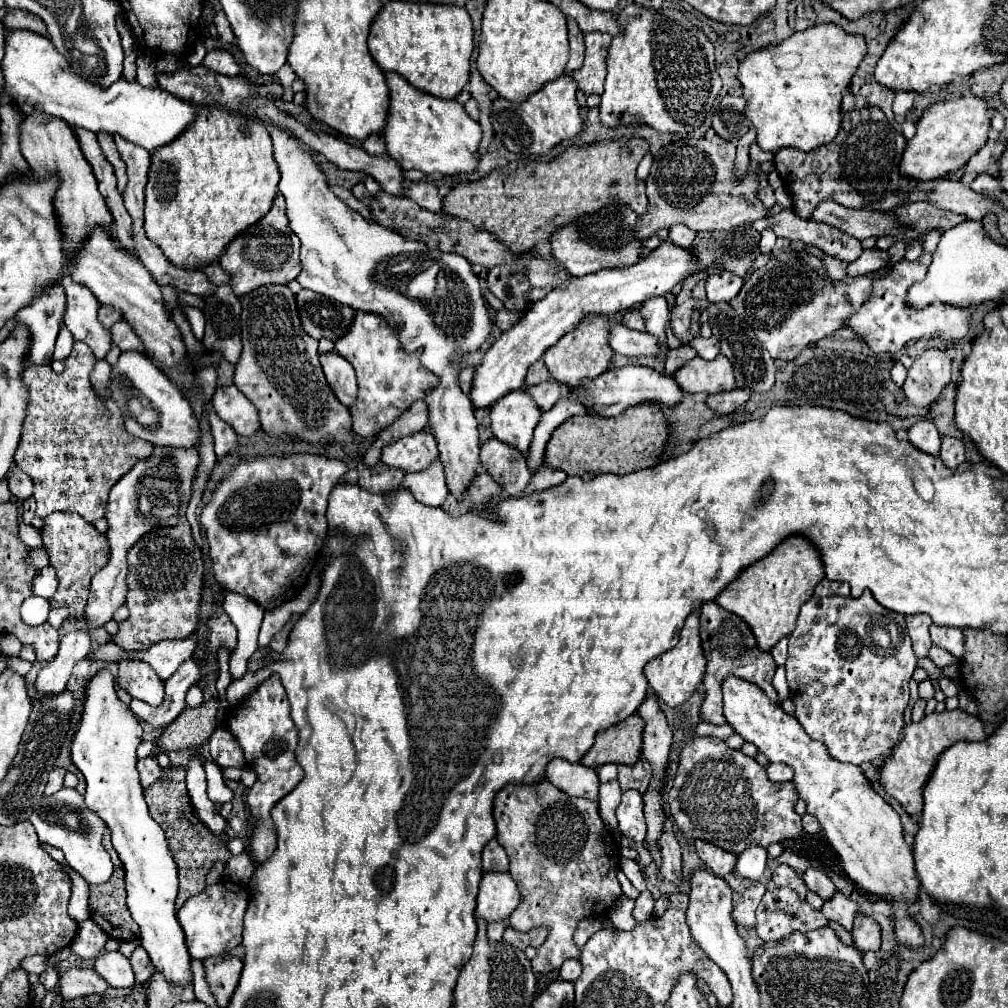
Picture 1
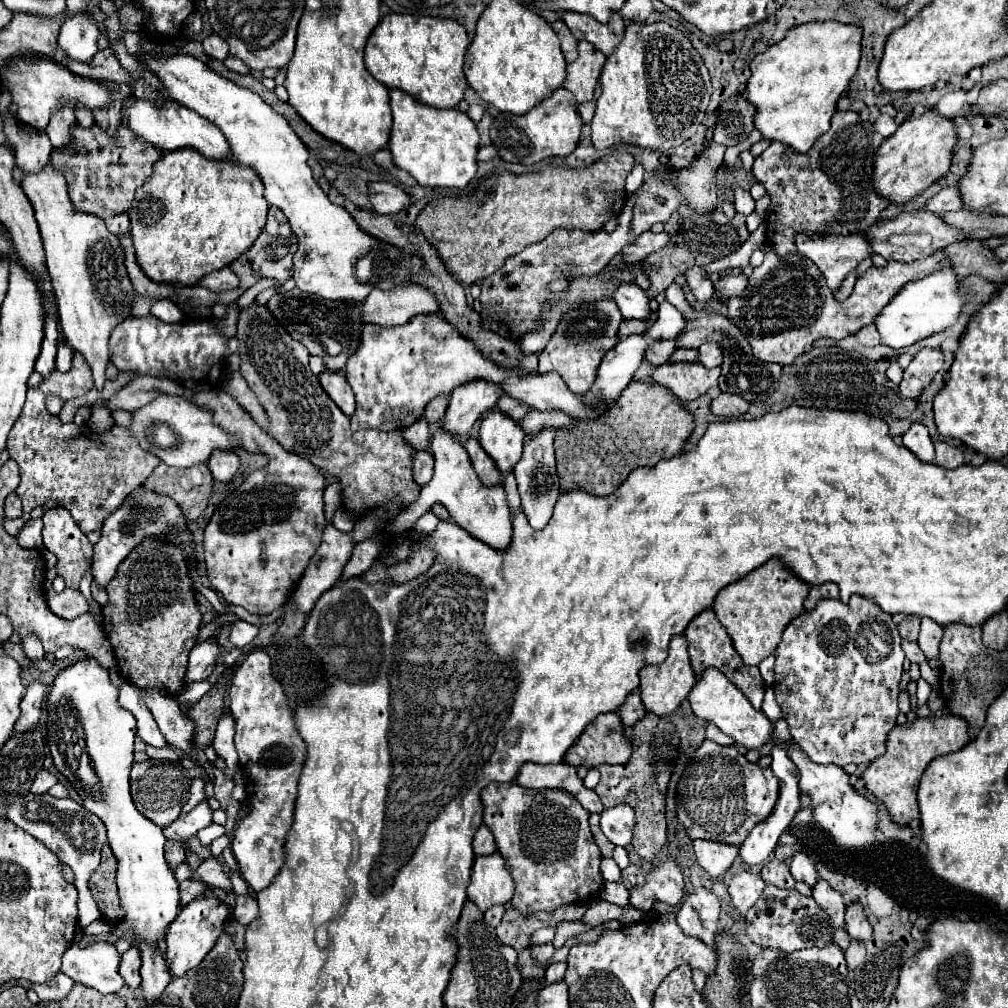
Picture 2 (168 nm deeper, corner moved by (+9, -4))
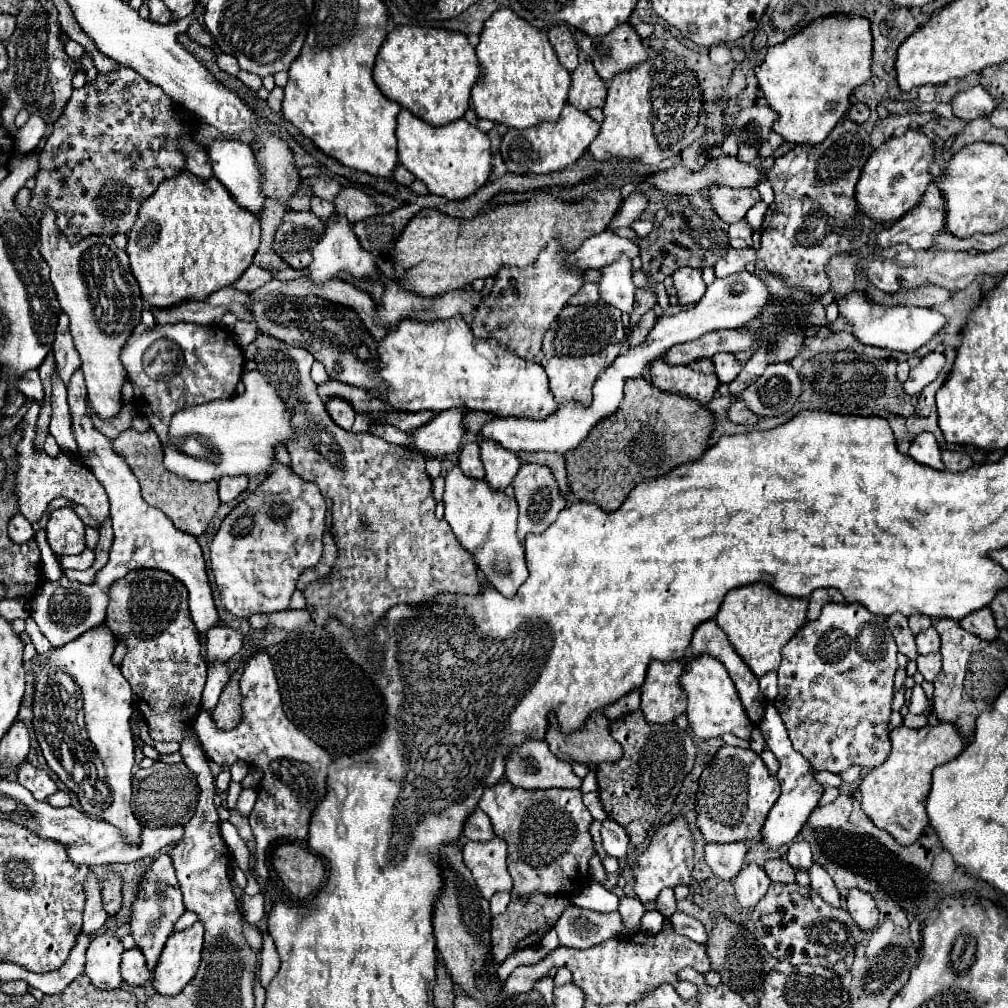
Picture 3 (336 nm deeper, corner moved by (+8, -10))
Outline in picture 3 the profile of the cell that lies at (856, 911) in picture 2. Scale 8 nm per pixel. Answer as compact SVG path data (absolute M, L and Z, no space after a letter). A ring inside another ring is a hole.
M854 888L854 890L850 890L846 900L848 900L848 912L852 914L852 918L860 926L860 930L864 930L864 932L874 930L878 924L878 908L876 908L872 896Z

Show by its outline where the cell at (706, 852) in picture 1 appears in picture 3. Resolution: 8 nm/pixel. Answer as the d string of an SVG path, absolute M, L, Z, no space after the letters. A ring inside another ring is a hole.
M732 842L732 844L706 844L704 848L704 860L708 868L722 880L732 880L746 856L746 844L744 842Z

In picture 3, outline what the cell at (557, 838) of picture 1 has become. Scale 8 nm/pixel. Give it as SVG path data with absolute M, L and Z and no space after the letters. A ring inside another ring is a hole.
M504 778L496 786L484 790L478 808L488 814L496 836L508 844L508 872L514 880L514 894L518 900L530 900L536 892L546 896L574 894L588 882L588 862L594 856L590 836L590 824L594 818L582 804L580 790L524 790L512 786Z

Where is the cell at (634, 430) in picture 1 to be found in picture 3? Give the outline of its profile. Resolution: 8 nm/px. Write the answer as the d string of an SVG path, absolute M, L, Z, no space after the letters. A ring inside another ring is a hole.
M644 378L628 380L618 412L592 428L586 438L584 468L580 470L572 462L572 452L566 454L570 492L582 502L592 502L612 512L620 508L628 492L642 480L698 460L706 450L710 432L712 412L706 406L680 394L662 392Z

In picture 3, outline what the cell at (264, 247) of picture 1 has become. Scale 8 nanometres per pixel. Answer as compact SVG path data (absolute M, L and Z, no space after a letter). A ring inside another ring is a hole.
M288 210L276 230L272 250L294 270L302 270L312 262L310 248L324 232L324 220L314 212Z

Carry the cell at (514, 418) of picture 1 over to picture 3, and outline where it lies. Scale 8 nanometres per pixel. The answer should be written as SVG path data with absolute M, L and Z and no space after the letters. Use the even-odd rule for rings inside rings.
M480 440L478 446L486 470L486 482L496 490L504 490L508 484L512 484L512 478L520 468L518 454L492 440Z

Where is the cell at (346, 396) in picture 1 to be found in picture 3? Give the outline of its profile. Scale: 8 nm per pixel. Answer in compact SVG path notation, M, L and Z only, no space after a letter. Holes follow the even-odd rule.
M332 398L332 400L326 402L326 410L330 412L332 420L340 428L344 428L344 430L352 428L352 422L354 422L354 408L352 408L352 404L346 404L346 400Z

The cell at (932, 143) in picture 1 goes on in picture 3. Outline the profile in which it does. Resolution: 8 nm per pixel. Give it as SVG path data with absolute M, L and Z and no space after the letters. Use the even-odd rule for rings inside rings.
M908 128L904 134L888 138L870 154L862 168L862 176L856 186L856 200L860 202L860 210L864 210L876 222L896 222L908 210L918 206L924 190L934 180L930 174L932 162L934 142L924 132Z

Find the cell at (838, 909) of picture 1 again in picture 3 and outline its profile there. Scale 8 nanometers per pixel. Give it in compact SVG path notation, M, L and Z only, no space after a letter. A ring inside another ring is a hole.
M814 864L814 866L808 870L808 874L810 874L810 880L812 880L812 890L814 890L824 902L828 902L828 904L832 904L832 906L838 908L838 906L840 906L840 894L838 894L838 890L836 890L832 878L828 876L828 872L826 872L822 866Z

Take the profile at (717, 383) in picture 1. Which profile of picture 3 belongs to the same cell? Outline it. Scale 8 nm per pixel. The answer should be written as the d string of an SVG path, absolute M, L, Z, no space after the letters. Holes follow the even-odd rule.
M658 358L650 364L650 374L652 384L658 390L684 394L700 404L708 404L720 386L716 374L702 374L690 366L668 366L664 358Z

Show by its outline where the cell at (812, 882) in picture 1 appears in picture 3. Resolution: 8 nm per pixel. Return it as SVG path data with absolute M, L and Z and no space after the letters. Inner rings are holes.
M794 842L786 852L786 860L792 864L794 870L806 872L814 864L812 862L812 852L810 852L810 844L808 842Z

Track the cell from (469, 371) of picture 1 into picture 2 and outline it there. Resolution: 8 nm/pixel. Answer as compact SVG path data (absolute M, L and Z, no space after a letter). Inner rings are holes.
M439 396L435 400L431 400L423 412L423 418L427 420L427 424L433 424L433 422L441 422L443 416L445 416L445 408L447 408L447 402L449 398L445 396Z

